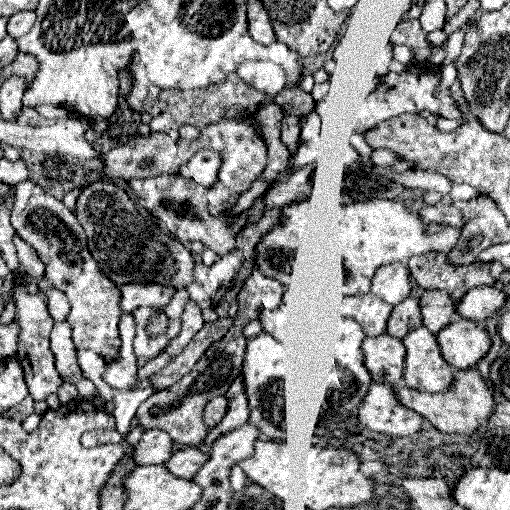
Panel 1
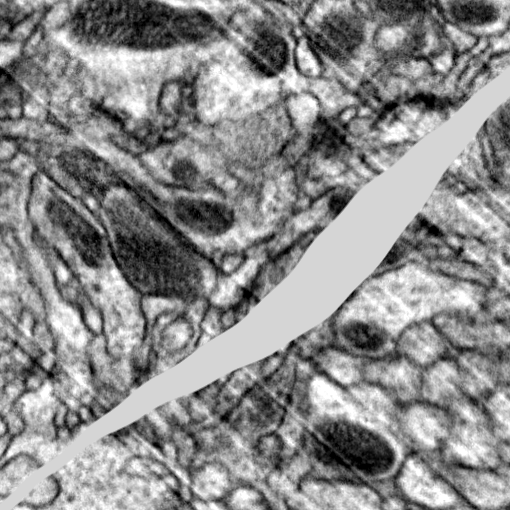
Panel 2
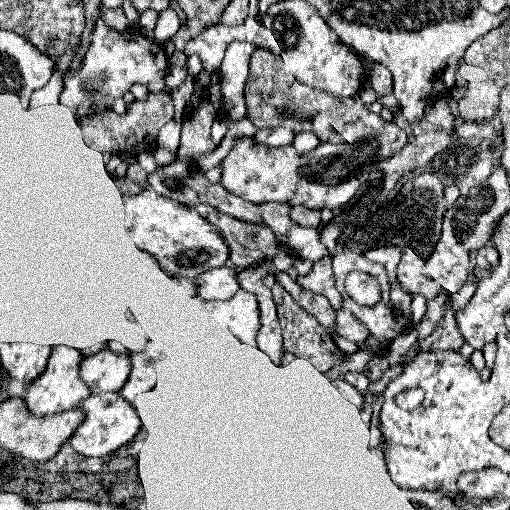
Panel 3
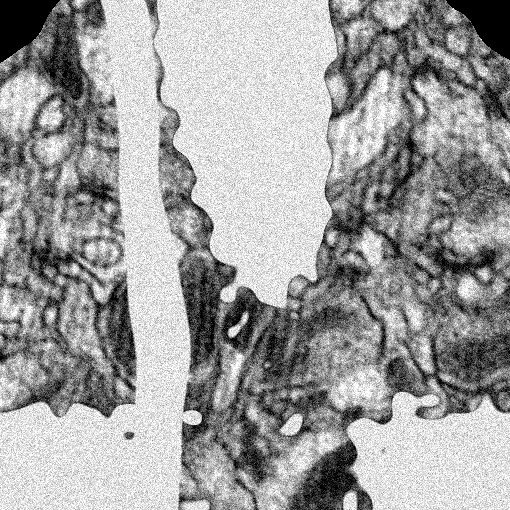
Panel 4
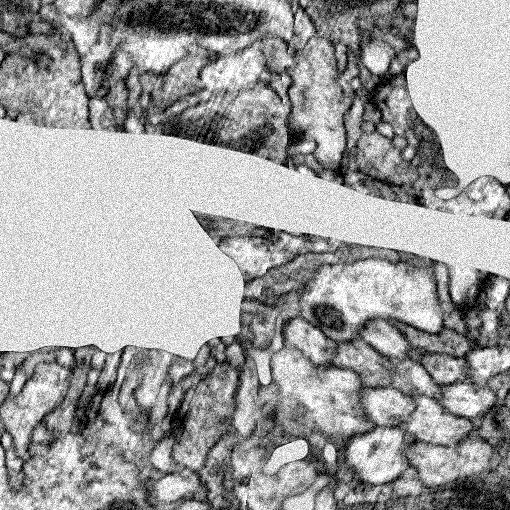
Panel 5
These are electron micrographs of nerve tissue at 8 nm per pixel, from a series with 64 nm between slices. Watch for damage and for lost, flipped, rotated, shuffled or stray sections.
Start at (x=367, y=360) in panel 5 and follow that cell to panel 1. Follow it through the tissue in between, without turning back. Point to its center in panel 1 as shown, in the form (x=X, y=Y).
(x=372, y=314)

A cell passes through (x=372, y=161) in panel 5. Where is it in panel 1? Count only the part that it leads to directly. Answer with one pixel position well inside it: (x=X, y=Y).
(x=488, y=161)

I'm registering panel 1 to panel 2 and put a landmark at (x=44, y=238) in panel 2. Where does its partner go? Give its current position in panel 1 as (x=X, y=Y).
(x=23, y=239)

